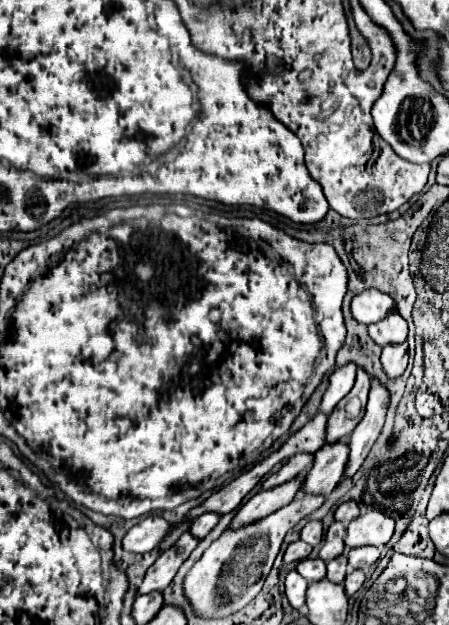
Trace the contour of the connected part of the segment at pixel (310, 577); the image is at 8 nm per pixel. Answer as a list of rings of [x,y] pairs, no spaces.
[[[306,558],[306,560],[300,560],[298,566],[296,566],[298,574],[302,574],[308,582],[314,582],[314,580],[322,580],[326,576],[326,564],[324,560],[320,558]]]

